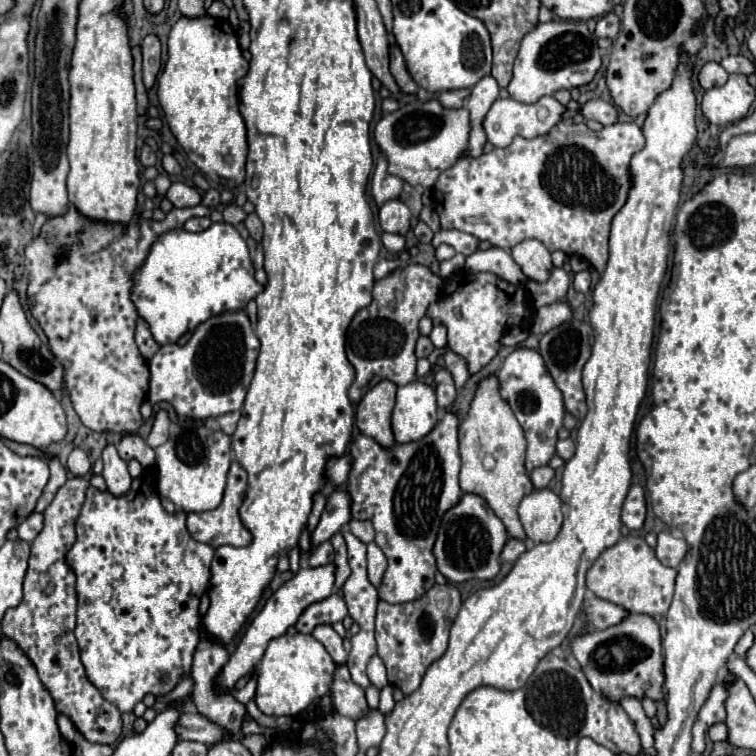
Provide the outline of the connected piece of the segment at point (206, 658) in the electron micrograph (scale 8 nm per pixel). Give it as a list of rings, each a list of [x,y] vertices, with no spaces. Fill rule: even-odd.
[[[199,626],[199,630],[201,630],[201,634],[199,634],[201,640],[199,640],[199,646],[197,646],[197,650],[195,650],[193,668],[191,668],[191,678],[193,678],[193,684],[195,684],[195,688],[193,688],[195,706],[197,706],[199,714],[207,716],[209,720],[213,720],[215,724],[223,726],[225,730],[237,734],[237,732],[241,732],[241,726],[243,726],[243,722],[245,722],[245,718],[247,718],[247,710],[245,710],[245,706],[243,706],[241,702],[237,702],[237,700],[231,696],[229,690],[225,690],[225,692],[217,692],[217,690],[215,690],[215,676],[221,672],[221,668],[223,668],[223,664],[227,662],[229,654],[227,654],[227,650],[225,650],[225,646],[223,646],[221,642],[213,640],[213,638],[205,632],[203,626]]]

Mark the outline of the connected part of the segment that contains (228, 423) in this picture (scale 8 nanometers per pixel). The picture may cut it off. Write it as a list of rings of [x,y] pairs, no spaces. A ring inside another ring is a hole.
[[[229,412],[229,414],[225,414],[225,416],[219,416],[217,422],[219,422],[221,430],[231,436],[231,434],[235,432],[235,426],[237,426],[237,422],[239,422],[239,416],[241,416],[241,412]]]

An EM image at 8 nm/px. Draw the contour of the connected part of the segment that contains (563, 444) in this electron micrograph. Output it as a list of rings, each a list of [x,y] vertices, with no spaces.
[[[559,440],[557,442],[557,454],[567,462],[573,454],[575,454],[575,444],[573,444],[573,440]]]

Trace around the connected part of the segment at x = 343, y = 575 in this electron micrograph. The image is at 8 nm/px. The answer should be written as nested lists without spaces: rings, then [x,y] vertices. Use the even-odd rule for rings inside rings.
[[[337,532],[333,538],[331,538],[331,544],[335,548],[335,588],[341,588],[343,582],[347,580],[347,576],[351,574],[351,568],[347,564],[347,546],[345,546],[345,540],[341,536],[341,532]]]

